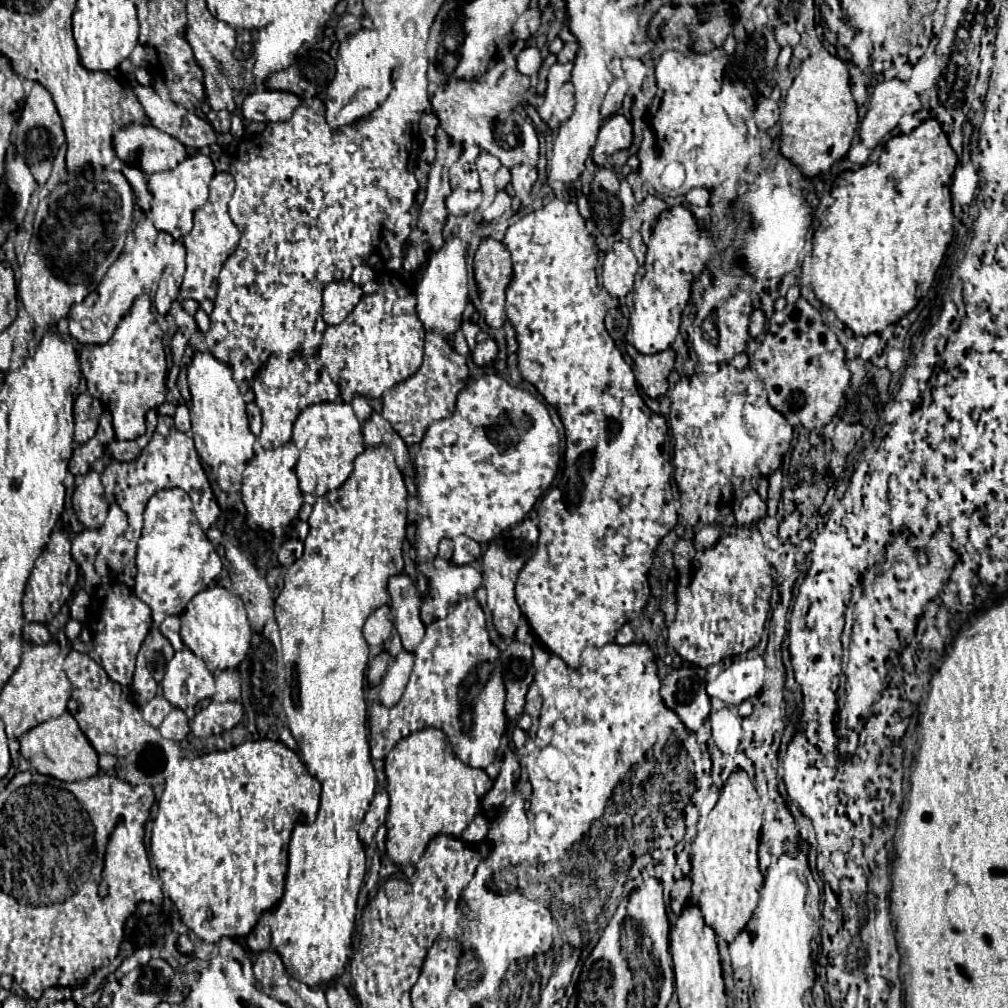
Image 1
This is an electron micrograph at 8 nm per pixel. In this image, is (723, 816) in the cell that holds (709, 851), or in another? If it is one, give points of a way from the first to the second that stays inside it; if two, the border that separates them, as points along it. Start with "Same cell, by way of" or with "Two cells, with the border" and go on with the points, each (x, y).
Same cell, by way of (725, 836)

